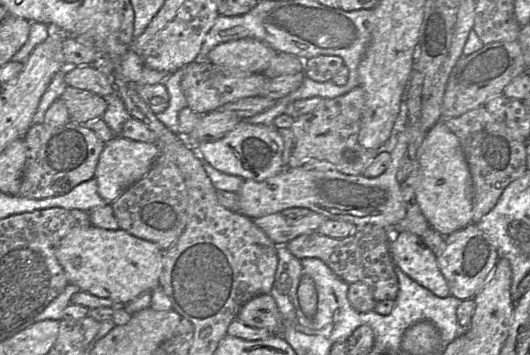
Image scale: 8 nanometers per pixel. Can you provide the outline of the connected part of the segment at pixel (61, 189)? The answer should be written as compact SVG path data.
M72 121L59 127L44 123L32 125L23 139L26 162L18 196L30 199L65 195L80 183L94 178L105 146L88 126Z

